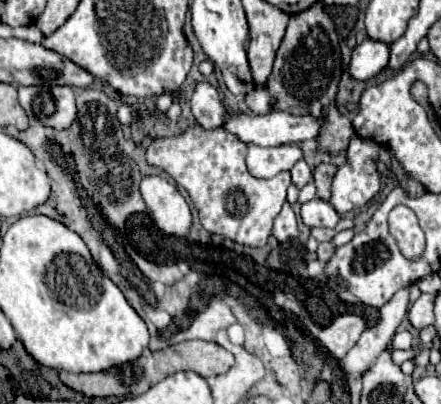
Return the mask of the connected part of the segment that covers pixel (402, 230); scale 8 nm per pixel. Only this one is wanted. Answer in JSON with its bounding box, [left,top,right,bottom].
[388,205,425,259]

